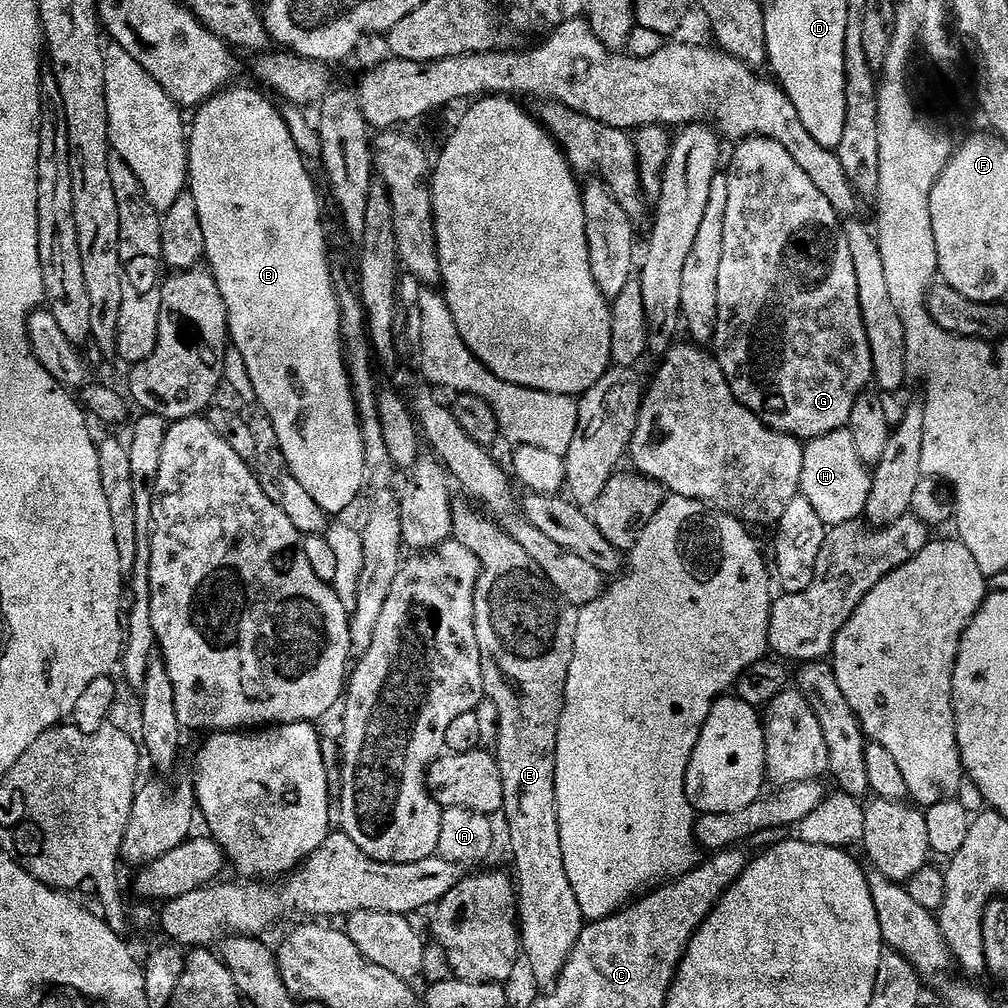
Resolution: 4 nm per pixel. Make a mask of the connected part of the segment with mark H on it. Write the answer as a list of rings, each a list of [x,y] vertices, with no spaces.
[[[839,428],[825,436],[819,436],[804,444],[802,458],[802,482],[800,495],[814,506],[818,518],[826,526],[860,520],[866,510],[866,502],[872,489],[872,472],[858,456],[854,438],[848,428]]]

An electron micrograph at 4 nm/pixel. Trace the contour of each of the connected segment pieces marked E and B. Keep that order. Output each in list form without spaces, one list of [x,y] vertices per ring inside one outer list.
[[[460,502],[452,505],[452,536],[468,550],[480,563],[480,577],[474,590],[474,630],[478,634],[478,650],[482,654],[482,678],[484,679],[485,697],[496,707],[496,720],[500,725],[496,728],[496,748],[494,755],[498,762],[498,770],[502,774],[502,794],[504,795],[504,806],[502,816],[508,819],[508,840],[512,843],[512,856],[516,859],[516,872],[514,880],[518,885],[518,927],[520,929],[520,943],[522,945],[522,956],[528,960],[528,968],[532,971],[532,980],[540,987],[540,990],[555,989],[560,980],[562,970],[578,942],[586,923],[582,910],[578,906],[578,898],[574,894],[574,886],[570,886],[570,878],[566,874],[566,862],[562,858],[562,838],[558,834],[558,802],[556,801],[556,747],[558,746],[558,726],[564,709],[564,695],[566,694],[566,678],[570,674],[570,662],[574,658],[574,642],[578,634],[578,618],[580,613],[577,605],[571,604],[563,594],[558,592],[552,583],[542,574],[538,562],[514,542],[511,534],[504,531],[499,523],[495,524],[488,516],[483,516],[476,508],[467,508]]]
[[[229,87],[217,92],[199,108],[195,109],[196,121],[191,121],[188,136],[188,179],[194,202],[198,202],[198,218],[202,218],[202,238],[206,238],[204,254],[207,267],[218,282],[218,290],[222,290],[222,298],[228,311],[228,334],[234,351],[242,354],[242,362],[250,374],[252,389],[256,395],[255,403],[273,422],[277,434],[278,452],[284,456],[283,463],[302,482],[302,490],[322,506],[329,514],[344,512],[356,500],[356,495],[364,488],[364,476],[368,472],[366,466],[366,450],[362,442],[360,415],[356,409],[356,399],[352,393],[352,383],[348,377],[348,365],[344,359],[344,340],[340,336],[340,303],[336,297],[336,287],[332,281],[332,265],[328,263],[328,243],[324,237],[326,222],[320,216],[322,197],[316,193],[313,173],[304,165],[298,146],[286,126],[281,109],[275,108],[266,97],[252,88]]]

